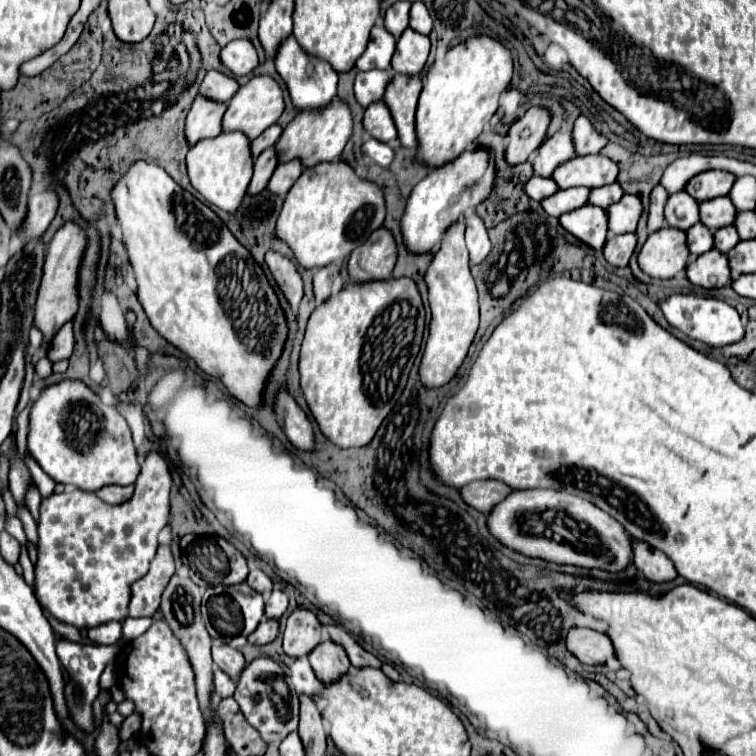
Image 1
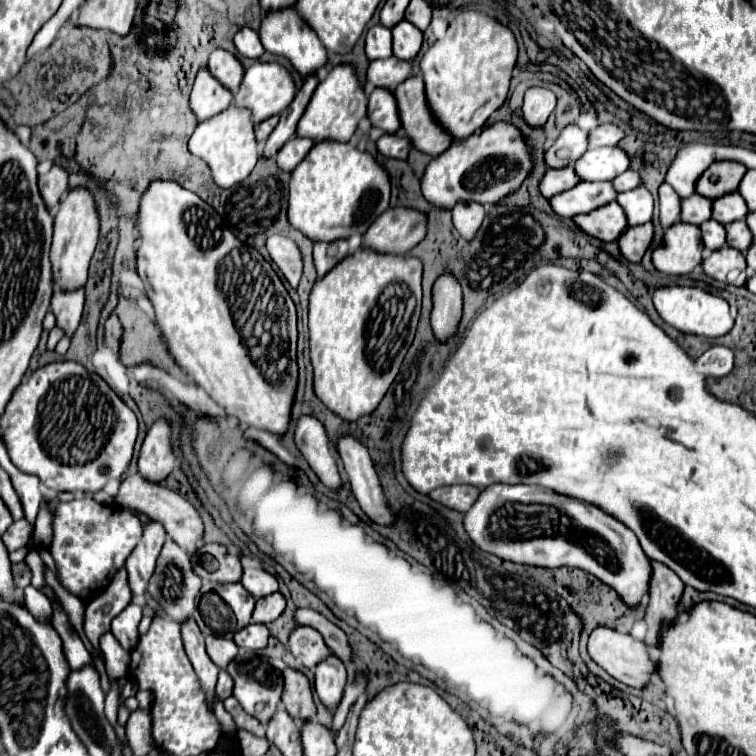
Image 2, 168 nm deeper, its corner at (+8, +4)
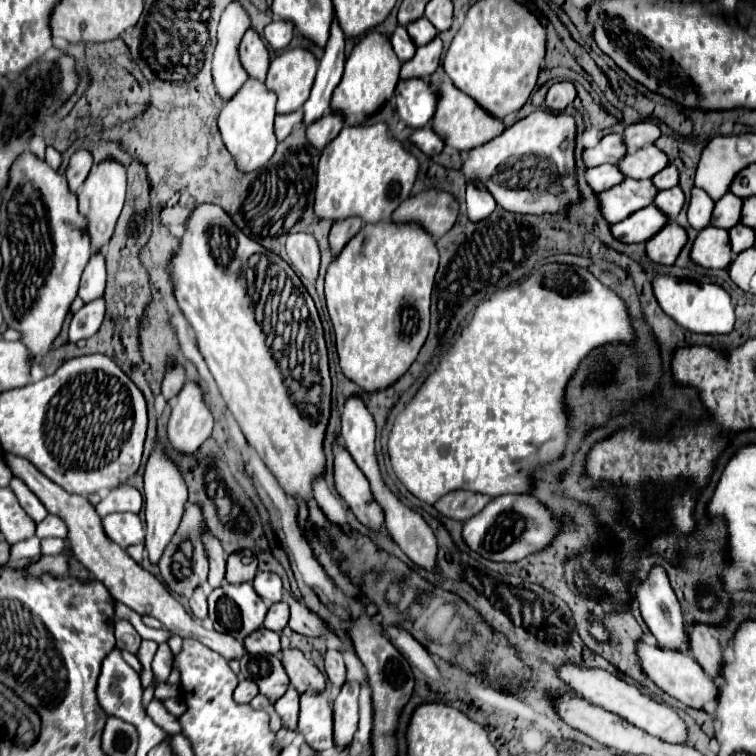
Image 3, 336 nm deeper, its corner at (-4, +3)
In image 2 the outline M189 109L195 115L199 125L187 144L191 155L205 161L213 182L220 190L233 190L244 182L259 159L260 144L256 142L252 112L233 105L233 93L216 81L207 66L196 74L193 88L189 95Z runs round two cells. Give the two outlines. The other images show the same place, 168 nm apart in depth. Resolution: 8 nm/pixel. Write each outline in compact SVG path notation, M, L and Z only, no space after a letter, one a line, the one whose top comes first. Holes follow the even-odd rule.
M207 66L196 74L193 88L189 95L189 109L199 122L206 121L223 113L233 104L233 93L216 81Z
M230 104L228 109L199 122L187 144L191 155L205 161L213 182L220 190L233 190L244 182L259 159L261 159L260 144L256 142L254 133L255 123L252 122L252 112L245 108Z

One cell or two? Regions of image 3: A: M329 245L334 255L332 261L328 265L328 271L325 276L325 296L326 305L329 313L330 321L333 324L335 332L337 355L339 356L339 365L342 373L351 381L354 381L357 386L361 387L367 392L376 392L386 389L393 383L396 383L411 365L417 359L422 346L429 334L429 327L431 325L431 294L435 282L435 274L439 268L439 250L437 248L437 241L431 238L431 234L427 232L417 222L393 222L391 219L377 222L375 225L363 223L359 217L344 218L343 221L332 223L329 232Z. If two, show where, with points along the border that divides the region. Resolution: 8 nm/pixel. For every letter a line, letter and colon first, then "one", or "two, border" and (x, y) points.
A: two, border (363, 223), (358, 231), (334, 256)

